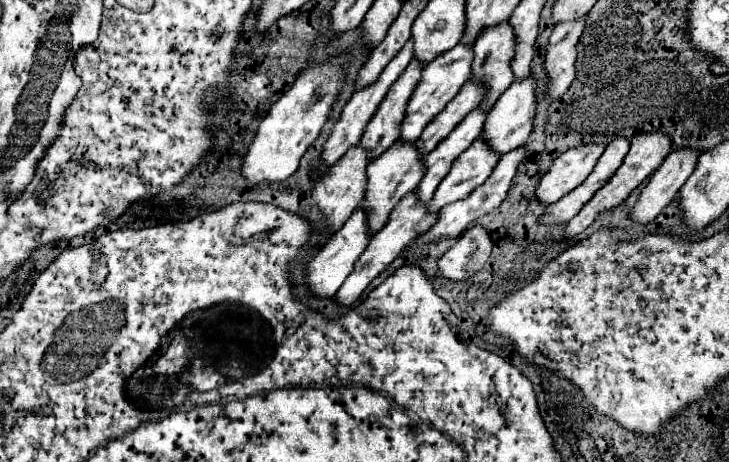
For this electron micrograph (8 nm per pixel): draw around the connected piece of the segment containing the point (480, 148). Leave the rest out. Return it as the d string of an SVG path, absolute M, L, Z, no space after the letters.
M476 140L466 152L462 152L454 160L448 176L436 188L432 202L428 202L428 210L436 212L450 202L466 198L472 190L486 182L496 162L496 154L488 154L488 146Z

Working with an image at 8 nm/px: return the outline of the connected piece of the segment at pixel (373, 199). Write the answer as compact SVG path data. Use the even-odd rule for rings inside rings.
M394 144L392 150L388 150L388 154L382 154L380 158L376 158L376 162L368 164L368 182L366 182L366 190L364 190L364 202L360 208L364 208L366 214L366 226L370 236L374 236L378 230L384 228L384 224L390 218L392 208L408 194L412 192L420 178L424 174L424 166L422 166L422 156L416 154L416 146L414 144Z

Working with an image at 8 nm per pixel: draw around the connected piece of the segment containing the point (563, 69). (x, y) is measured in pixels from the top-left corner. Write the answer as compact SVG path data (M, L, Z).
M586 16L580 22L562 22L556 26L548 38L544 70L548 74L548 96L560 98L574 80L576 62L576 42L586 24Z

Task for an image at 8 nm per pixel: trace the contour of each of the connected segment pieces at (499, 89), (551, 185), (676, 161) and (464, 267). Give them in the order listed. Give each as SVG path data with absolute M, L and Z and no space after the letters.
M504 22L504 26L484 30L480 40L476 40L470 80L480 80L484 84L480 110L490 112L502 92L514 82L514 74L510 70L514 46L516 42L508 22Z
M580 146L560 154L552 168L542 176L536 188L536 200L542 204L554 204L576 186L580 186L594 170L604 146Z
M676 150L670 152L668 158L660 164L660 168L650 176L650 182L638 196L630 220L644 226L652 222L678 194L680 186L688 180L698 160L698 152L694 150Z
M484 228L466 230L460 240L438 260L438 270L448 280L464 280L484 268L492 252L492 238Z

